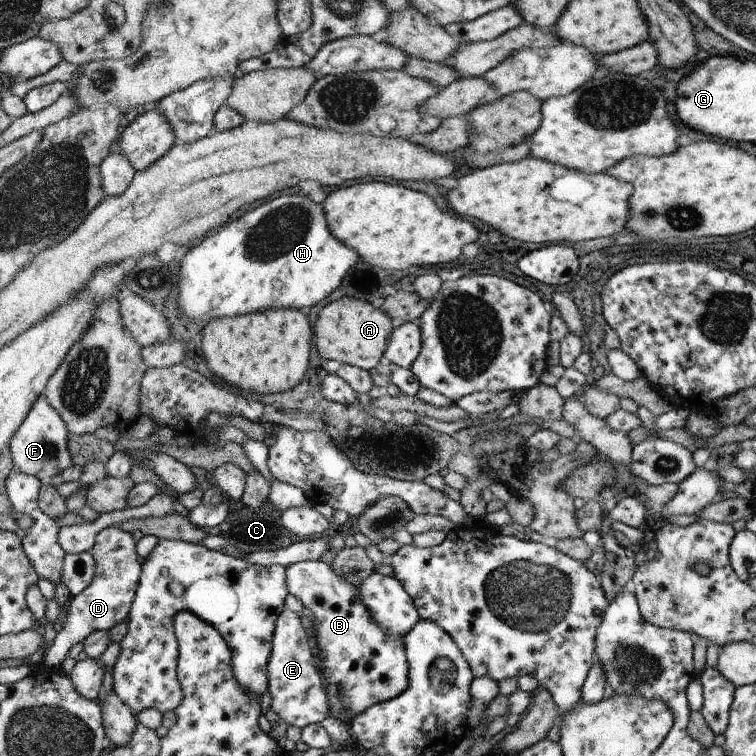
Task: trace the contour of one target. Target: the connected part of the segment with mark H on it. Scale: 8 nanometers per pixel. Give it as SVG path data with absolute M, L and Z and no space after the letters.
M300 193L293 194L292 196L280 196L280 198L264 202L262 206L246 212L246 214L232 222L226 222L225 225L222 225L222 229L218 230L214 236L204 238L196 248L192 248L182 258L180 278L178 278L178 292L176 293L178 306L180 306L182 314L188 320L194 320L194 322L198 323L208 323L213 321L214 318L230 318L230 316L238 316L238 314L258 313L260 310L267 310L268 308L298 308L298 310L309 310L309 308L316 306L321 300L332 294L342 284L342 280L348 274L348 270L352 266L356 266L360 260L360 256L358 256L356 250L352 250L350 246L344 246L334 236L334 232L330 232L330 226L326 222L326 210L320 204L312 202L309 197Z

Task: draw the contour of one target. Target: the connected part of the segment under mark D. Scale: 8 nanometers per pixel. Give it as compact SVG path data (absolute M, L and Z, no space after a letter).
M104 528L96 536L91 554L95 561L94 578L88 588L71 597L66 623L56 634L53 645L44 654L45 667L60 669L74 644L85 641L90 634L97 633L98 630L111 630L129 617L132 602L137 594L143 562L141 556L137 554L137 541L134 540L134 536L129 531L124 532L122 528Z

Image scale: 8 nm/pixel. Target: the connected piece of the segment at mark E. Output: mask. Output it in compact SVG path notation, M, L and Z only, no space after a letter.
M286 610L277 619L276 637L273 655L269 663L270 708L276 712L288 726L304 728L308 725L322 723L329 716L327 687L318 660L310 651L308 635L299 617L299 613Z

